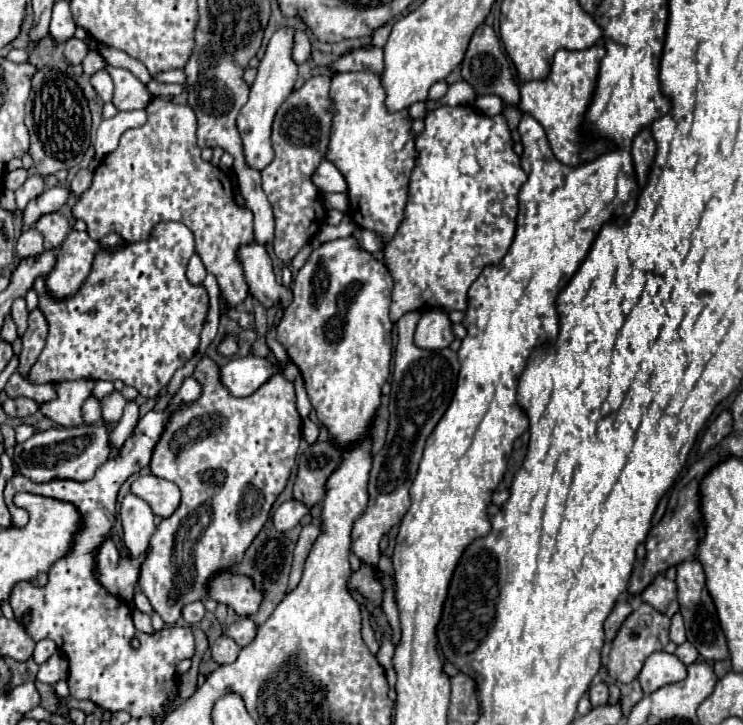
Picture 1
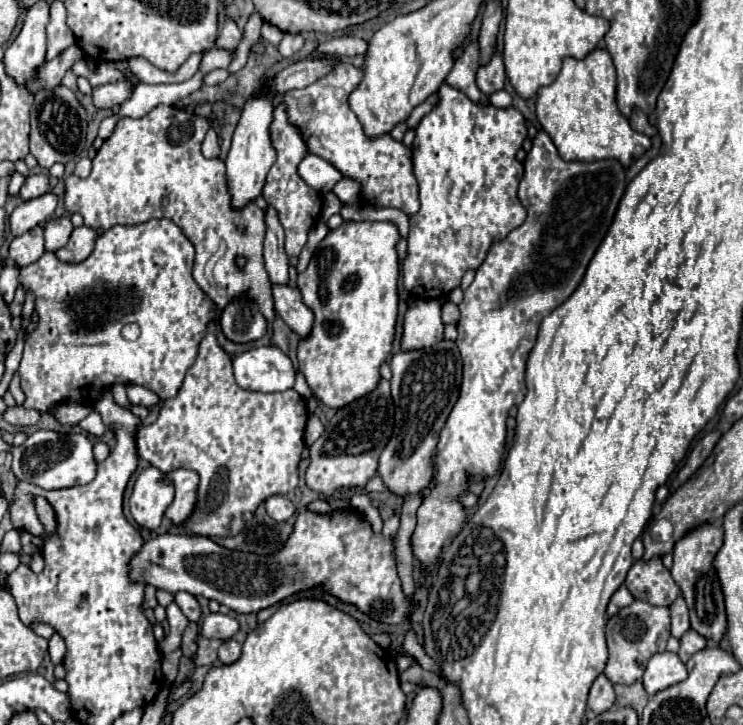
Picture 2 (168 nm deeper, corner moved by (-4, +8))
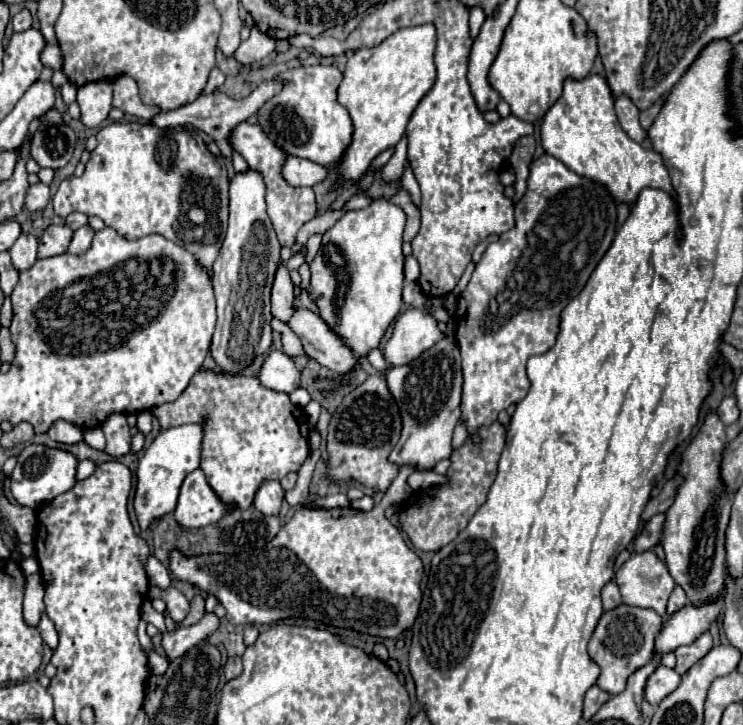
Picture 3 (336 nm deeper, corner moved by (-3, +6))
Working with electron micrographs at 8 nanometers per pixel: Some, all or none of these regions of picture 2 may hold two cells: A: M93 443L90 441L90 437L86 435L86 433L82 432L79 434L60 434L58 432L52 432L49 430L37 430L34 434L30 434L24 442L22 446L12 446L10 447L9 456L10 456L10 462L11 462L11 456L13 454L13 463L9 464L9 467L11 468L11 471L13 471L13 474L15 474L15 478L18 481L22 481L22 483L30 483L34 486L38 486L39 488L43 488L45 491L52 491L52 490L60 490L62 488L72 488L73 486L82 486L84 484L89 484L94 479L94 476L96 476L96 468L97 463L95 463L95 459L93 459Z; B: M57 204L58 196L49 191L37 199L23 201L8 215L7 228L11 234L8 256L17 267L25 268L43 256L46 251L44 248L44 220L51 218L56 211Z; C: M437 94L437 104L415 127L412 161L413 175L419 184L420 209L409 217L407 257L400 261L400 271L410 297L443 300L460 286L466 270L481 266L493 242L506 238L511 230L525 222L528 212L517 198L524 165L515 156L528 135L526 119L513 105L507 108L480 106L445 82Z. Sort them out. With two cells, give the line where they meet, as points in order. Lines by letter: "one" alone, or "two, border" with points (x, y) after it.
A: one
B: two, border (42, 225), (37, 224), (27, 231), (11, 237)
C: one

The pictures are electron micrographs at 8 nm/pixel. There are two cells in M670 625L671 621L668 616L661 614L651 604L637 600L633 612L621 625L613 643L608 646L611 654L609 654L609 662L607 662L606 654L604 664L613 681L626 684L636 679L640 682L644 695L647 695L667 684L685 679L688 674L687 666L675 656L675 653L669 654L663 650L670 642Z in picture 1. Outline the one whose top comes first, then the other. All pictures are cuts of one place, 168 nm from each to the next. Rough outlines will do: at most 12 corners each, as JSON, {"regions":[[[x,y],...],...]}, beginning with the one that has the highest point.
{"regions":[[[637,600],[608,646],[613,681],[638,678],[670,642],[671,621]],[[653,652],[638,680],[644,695],[681,682],[687,666],[674,654]]]}

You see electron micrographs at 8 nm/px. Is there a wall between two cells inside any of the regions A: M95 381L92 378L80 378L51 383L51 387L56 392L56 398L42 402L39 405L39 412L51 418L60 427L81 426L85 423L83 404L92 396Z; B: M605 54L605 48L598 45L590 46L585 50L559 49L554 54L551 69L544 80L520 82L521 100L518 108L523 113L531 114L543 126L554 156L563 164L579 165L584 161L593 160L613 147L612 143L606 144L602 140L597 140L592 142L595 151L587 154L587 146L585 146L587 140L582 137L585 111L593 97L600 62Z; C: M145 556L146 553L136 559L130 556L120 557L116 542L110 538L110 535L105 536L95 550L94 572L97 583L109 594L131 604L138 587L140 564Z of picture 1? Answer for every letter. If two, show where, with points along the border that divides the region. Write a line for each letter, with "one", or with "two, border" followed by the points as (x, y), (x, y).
A: one
B: one
C: one

